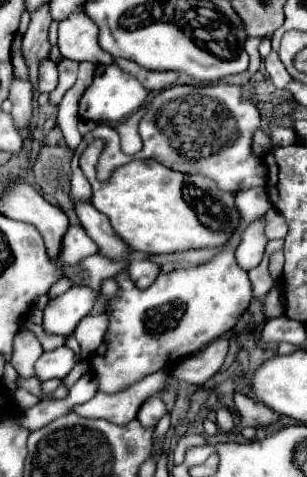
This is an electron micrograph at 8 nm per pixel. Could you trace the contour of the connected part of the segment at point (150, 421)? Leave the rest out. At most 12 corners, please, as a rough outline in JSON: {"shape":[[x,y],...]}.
{"shape":[[160,397],[142,403],[136,419],[144,427],[158,423],[168,409]]}

